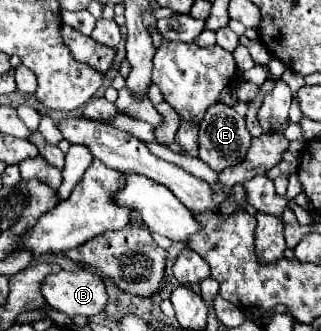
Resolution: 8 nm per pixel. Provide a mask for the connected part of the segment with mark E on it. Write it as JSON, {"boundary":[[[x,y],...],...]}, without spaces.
{"boundary":[[[214,104],[206,110],[206,116],[200,122],[200,134],[198,134],[198,152],[200,158],[216,172],[230,168],[244,160],[246,150],[250,146],[250,132],[246,130],[246,120],[234,112],[234,108],[224,104]]]}

